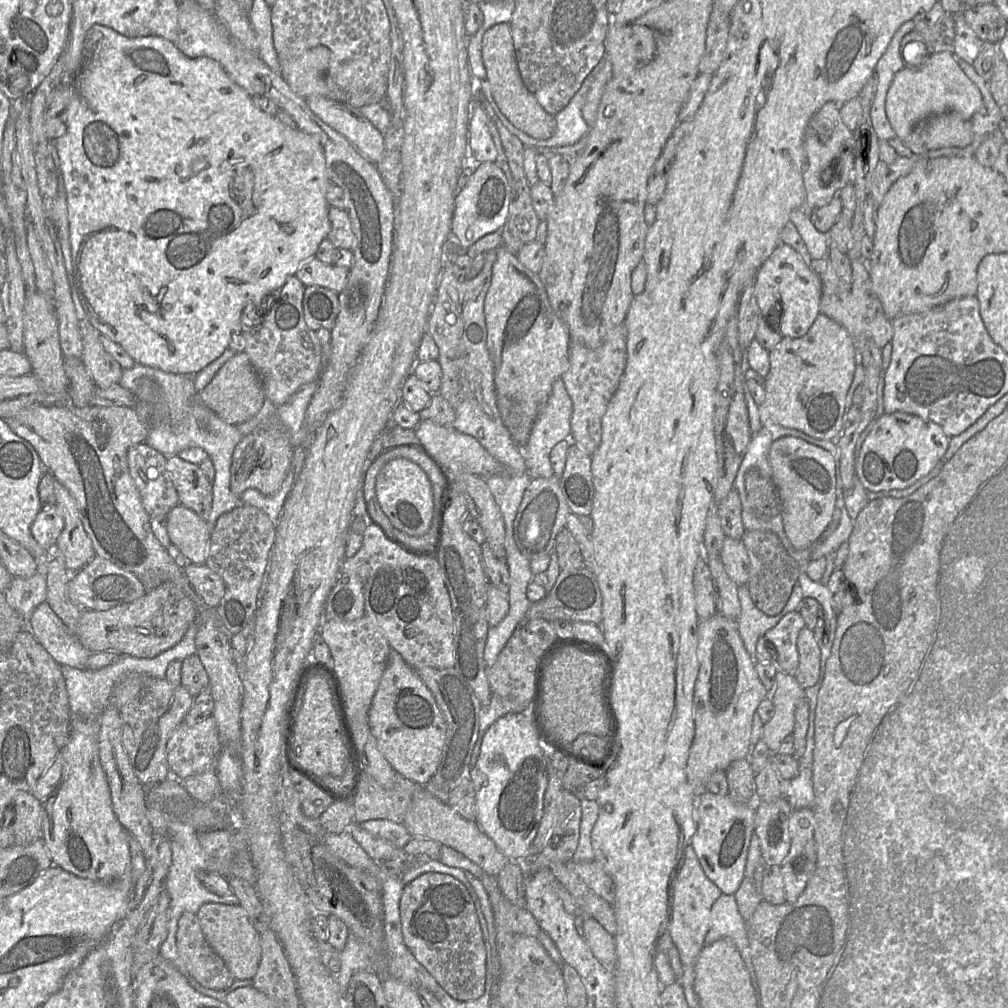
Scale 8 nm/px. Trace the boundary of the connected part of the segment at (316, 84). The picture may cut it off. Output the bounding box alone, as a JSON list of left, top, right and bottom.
[280,46,332,99]

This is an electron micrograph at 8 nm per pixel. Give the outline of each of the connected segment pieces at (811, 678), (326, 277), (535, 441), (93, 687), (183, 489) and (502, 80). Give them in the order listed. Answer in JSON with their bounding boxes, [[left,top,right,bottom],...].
[[795,628,820,691],[295,257,349,295],[522,379,572,479],[62,623,197,723],[166,455,212,521],[482,24,555,139]]

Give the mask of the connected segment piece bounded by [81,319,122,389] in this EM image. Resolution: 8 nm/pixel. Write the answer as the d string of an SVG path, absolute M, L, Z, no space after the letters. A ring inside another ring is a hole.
M86 319L81 323L81 336L83 344L82 361L87 372L97 388L105 389L113 384L118 384L122 376L122 368L119 363L103 348L99 338L101 333Z

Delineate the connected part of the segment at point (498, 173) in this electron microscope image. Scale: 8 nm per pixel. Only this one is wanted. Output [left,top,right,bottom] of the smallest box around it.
[451,162,511,250]

